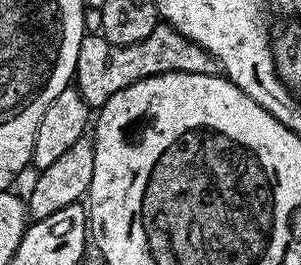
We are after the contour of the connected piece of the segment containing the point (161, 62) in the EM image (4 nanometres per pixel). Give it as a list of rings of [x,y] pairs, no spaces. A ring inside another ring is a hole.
[[[160,25],[145,37],[145,41],[137,41],[133,45],[118,47],[113,45],[101,33],[84,34],[81,45],[77,49],[77,65],[73,86],[81,93],[87,106],[98,109],[113,97],[113,93],[121,93],[129,85],[142,79],[157,77],[165,73],[201,73],[212,74],[213,60],[210,53],[201,49],[192,39],[166,25]]]

